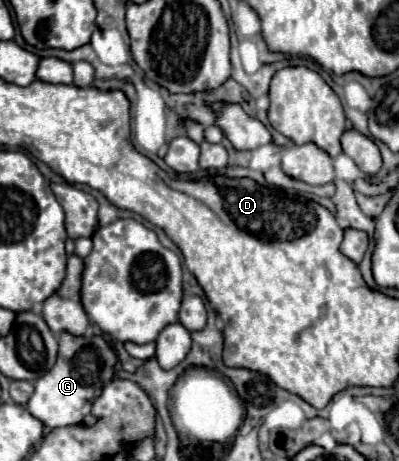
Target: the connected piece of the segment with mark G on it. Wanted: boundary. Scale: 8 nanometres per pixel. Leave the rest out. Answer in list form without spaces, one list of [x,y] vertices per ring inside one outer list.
[[[60,331],[58,343],[60,349],[56,365],[36,381],[32,399],[28,401],[28,411],[50,429],[82,423],[92,409],[92,401],[102,393],[104,385],[116,377],[114,365],[118,359],[112,345],[102,335],[76,337]]]

